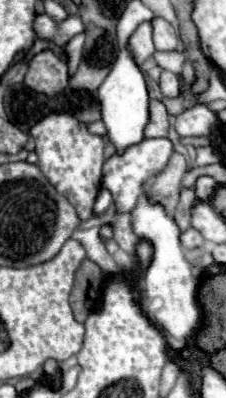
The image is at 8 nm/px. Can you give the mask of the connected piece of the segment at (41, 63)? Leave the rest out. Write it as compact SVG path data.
M43 50L31 58L29 70L25 74L25 84L49 98L61 94L69 84L67 64L59 60L51 50Z

